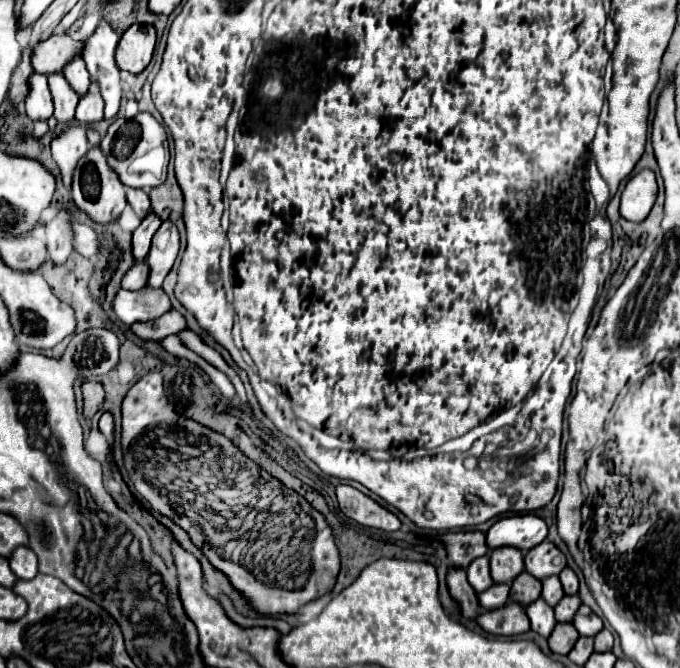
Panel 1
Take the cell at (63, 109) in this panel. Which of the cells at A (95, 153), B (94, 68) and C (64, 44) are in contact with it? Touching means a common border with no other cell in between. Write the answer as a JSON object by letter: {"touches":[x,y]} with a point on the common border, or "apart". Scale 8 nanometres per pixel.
{"A":"apart","B":"apart","C":{"touches":[54,71]}}

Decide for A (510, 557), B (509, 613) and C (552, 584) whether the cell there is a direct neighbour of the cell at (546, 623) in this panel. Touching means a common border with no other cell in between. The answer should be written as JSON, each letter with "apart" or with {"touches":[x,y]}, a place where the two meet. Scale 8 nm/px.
{"A":"apart","B":{"touches":[528,618]},"C":{"touches":[546,601]}}

